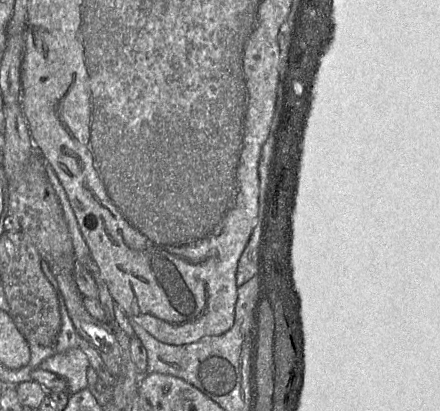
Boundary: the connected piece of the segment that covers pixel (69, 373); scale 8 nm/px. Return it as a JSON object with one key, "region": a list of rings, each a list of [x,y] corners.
{"region":[[[72,348],[64,353],[55,354],[40,364],[41,369],[66,379],[69,394],[75,394],[88,386],[87,369],[89,366],[87,356],[80,348]]]}

